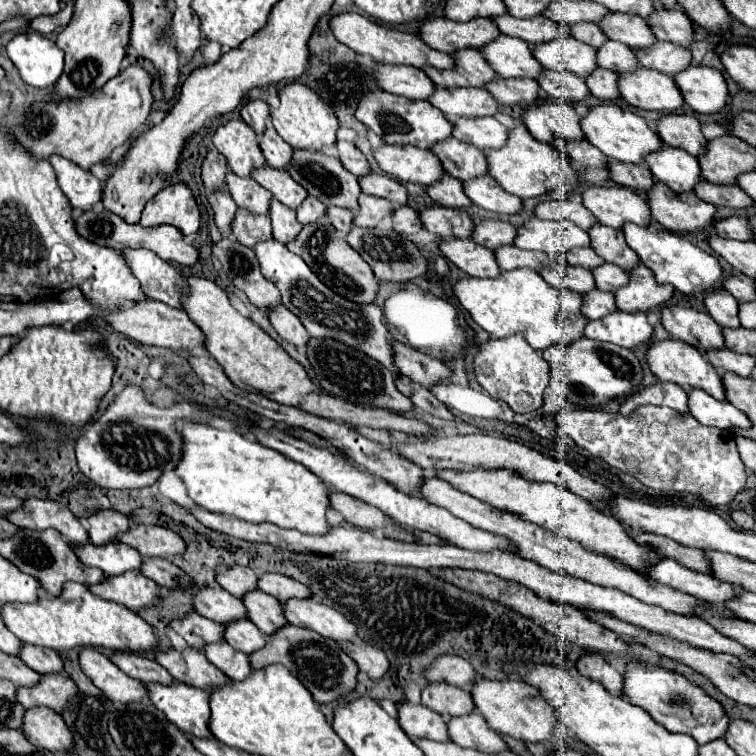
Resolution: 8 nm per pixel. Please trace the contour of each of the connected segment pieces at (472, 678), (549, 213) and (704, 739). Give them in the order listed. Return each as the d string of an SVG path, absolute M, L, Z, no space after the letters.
M442 656L436 660L436 664L432 664L432 668L428 668L424 676L430 682L446 682L458 688L472 688L478 678L472 664L458 656Z
M572 200L540 202L536 206L536 216L542 220L570 220L582 230L590 230L598 222L586 206Z
M642 662L628 664L624 672L624 694L630 698L632 704L644 708L668 732L690 734L694 736L694 740L698 740L698 744L708 744L716 738L724 738L730 724L726 712L714 698L688 682L684 676L668 672L664 668L648 670Z

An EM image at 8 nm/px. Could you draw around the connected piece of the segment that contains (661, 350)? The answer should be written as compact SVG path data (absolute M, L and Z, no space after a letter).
M662 340L662 342L652 344L648 350L648 366L656 374L656 378L662 382L672 382L686 390L700 388L700 390L708 392L710 396L714 396L716 400L726 400L724 382L722 382L720 374L712 368L712 364L704 358L704 354L698 352L696 348L692 348L690 344L684 344L680 340Z

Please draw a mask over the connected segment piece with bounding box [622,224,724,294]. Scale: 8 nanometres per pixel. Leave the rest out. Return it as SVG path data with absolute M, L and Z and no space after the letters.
M624 224L622 232L626 236L628 246L640 256L642 264L646 264L654 272L658 284L670 284L682 294L696 294L696 292L712 290L714 284L724 278L724 270L718 258L700 250L696 244L688 242L680 234L668 230L656 230L654 226L642 228L638 224Z

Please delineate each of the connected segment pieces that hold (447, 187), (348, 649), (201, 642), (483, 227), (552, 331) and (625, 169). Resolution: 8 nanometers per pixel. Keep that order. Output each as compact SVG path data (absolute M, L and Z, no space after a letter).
M448 174L440 182L428 188L428 196L436 204L448 206L448 208L470 208L472 206L472 200L468 200L468 196L464 194L464 184Z
M352 642L352 644L344 644L344 652L358 664L360 672L366 672L370 676L370 680L382 680L388 672L388 660L384 656L384 652L380 652L380 648L372 648L368 644L362 642Z
M192 612L180 620L172 620L170 628L174 632L178 632L196 650L204 650L208 644L224 642L224 630L226 630L224 624L208 620L196 612Z
M482 220L476 224L472 240L490 250L496 250L500 246L514 246L516 228L500 220Z
M516 268L502 272L498 278L464 278L454 286L460 304L470 312L472 320L494 338L522 334L528 344L542 352L554 344L572 344L584 336L588 318L582 314L582 296L568 294L562 304L562 290L550 286L538 272Z
M610 160L608 170L610 170L610 176L616 184L628 186L632 190L650 192L656 184L654 176L646 164L620 164L620 162Z

